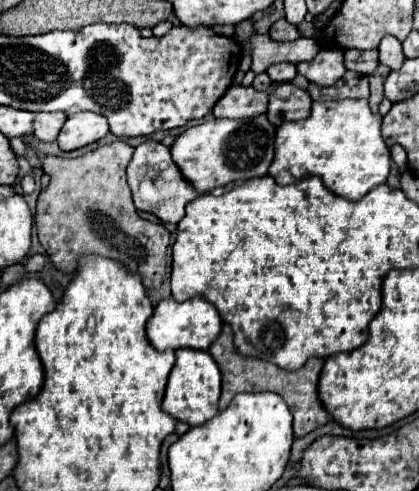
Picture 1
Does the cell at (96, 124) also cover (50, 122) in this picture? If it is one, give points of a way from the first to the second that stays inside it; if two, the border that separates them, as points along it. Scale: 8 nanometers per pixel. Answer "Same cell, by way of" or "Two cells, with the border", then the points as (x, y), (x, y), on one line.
Two cells, with the border (56, 141), (58, 135), (60, 134), (60, 129), (62, 129), (64, 123), (66, 122), (66, 119), (69, 116)

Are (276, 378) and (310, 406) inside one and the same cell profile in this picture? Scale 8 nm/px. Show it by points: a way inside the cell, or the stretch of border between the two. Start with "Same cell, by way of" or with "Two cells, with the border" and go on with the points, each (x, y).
Same cell, by way of (292, 396)

